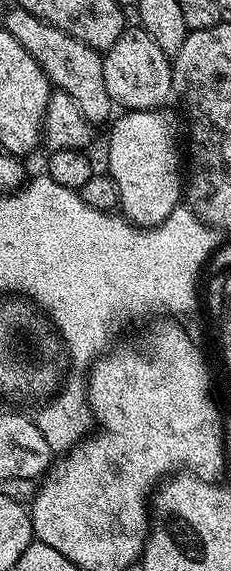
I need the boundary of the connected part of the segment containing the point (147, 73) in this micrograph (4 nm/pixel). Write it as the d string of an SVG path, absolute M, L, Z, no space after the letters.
M129 26L123 34L119 34L119 42L111 46L103 54L103 82L107 85L107 94L111 94L114 105L131 112L142 112L148 108L160 108L166 102L169 92L174 91L173 87L173 66L170 57L165 55L159 46L155 46L155 38L147 34L140 26Z

